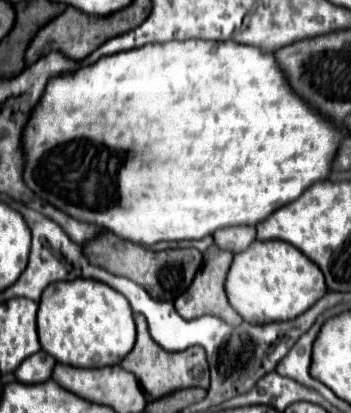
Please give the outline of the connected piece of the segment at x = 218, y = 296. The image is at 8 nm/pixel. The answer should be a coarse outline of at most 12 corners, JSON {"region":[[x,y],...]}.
{"region":[[211,246],[193,284],[175,300],[181,316],[215,314],[243,320],[225,294],[233,262],[229,250]]}

